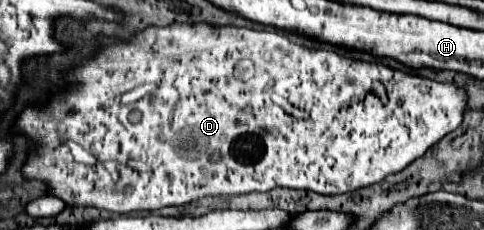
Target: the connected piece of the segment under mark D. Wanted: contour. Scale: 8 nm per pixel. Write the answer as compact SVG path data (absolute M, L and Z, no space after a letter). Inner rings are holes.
M206 23L198 25L172 25L172 27L148 27L146 31L138 33L130 43L118 41L118 39L102 39L102 49L98 55L90 61L84 61L76 71L68 73L68 81L72 87L66 93L56 95L46 109L28 107L20 119L18 129L30 135L30 139L38 141L36 153L28 153L28 161L22 167L22 173L28 179L40 179L46 181L50 187L50 195L60 197L68 207L100 207L114 213L132 213L132 211L156 211L170 205L184 205L194 199L202 199L208 195L244 195L252 191L270 191L274 187L290 187L290 189L308 189L324 195L336 195L346 193L350 189L360 189L372 183L382 181L390 173L402 171L406 165L410 165L414 159L422 157L430 145L440 141L446 133L454 131L462 123L462 113L466 109L466 93L458 89L454 83L436 83L430 79L422 79L412 73L394 71L384 65L372 65L364 61L354 61L340 57L338 53L318 53L304 49L290 41L284 33L258 33L252 29L240 29L240 27L210 27ZM240 59L252 59L256 67L256 75L250 81L234 79L234 65ZM374 83L382 83L386 89L384 101L378 99L370 89L376 89ZM152 85L152 91L144 95L140 101L134 103L134 109L128 109L128 105L122 105L122 95L142 87ZM272 95L280 95L280 105L274 103ZM68 141L78 143L82 149L86 149L94 157L94 165L82 165L74 159ZM108 163L116 165L116 179L108 171Z

